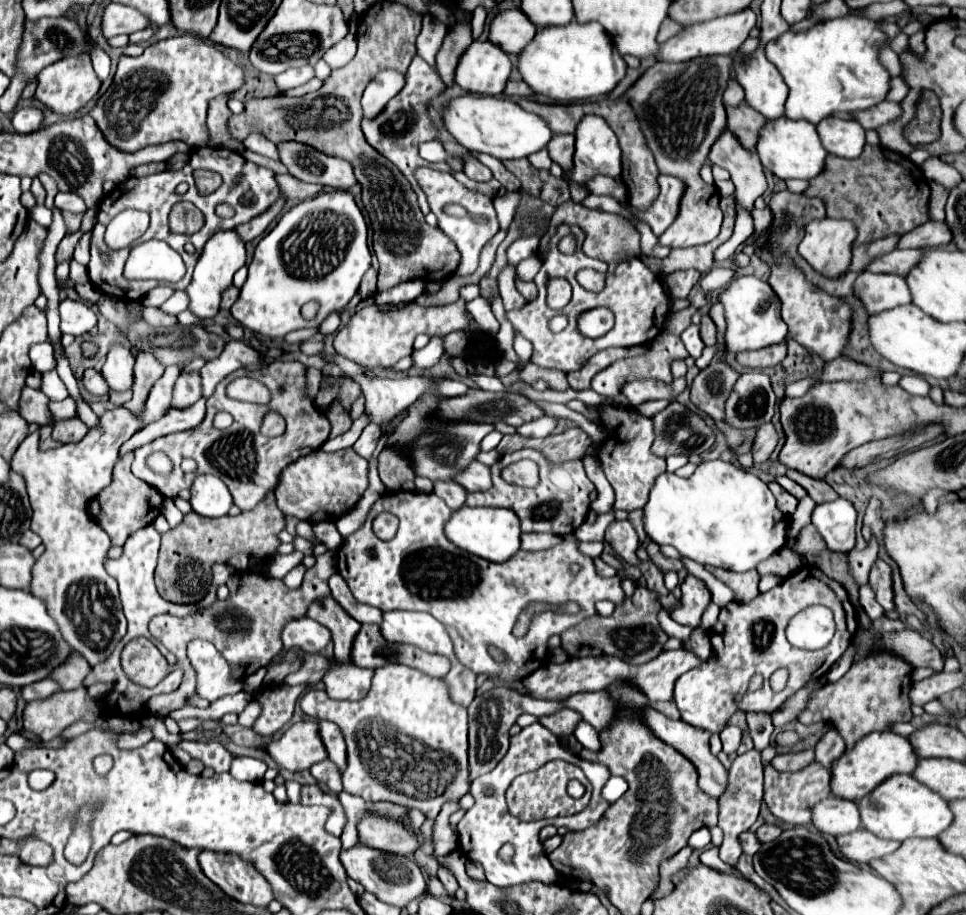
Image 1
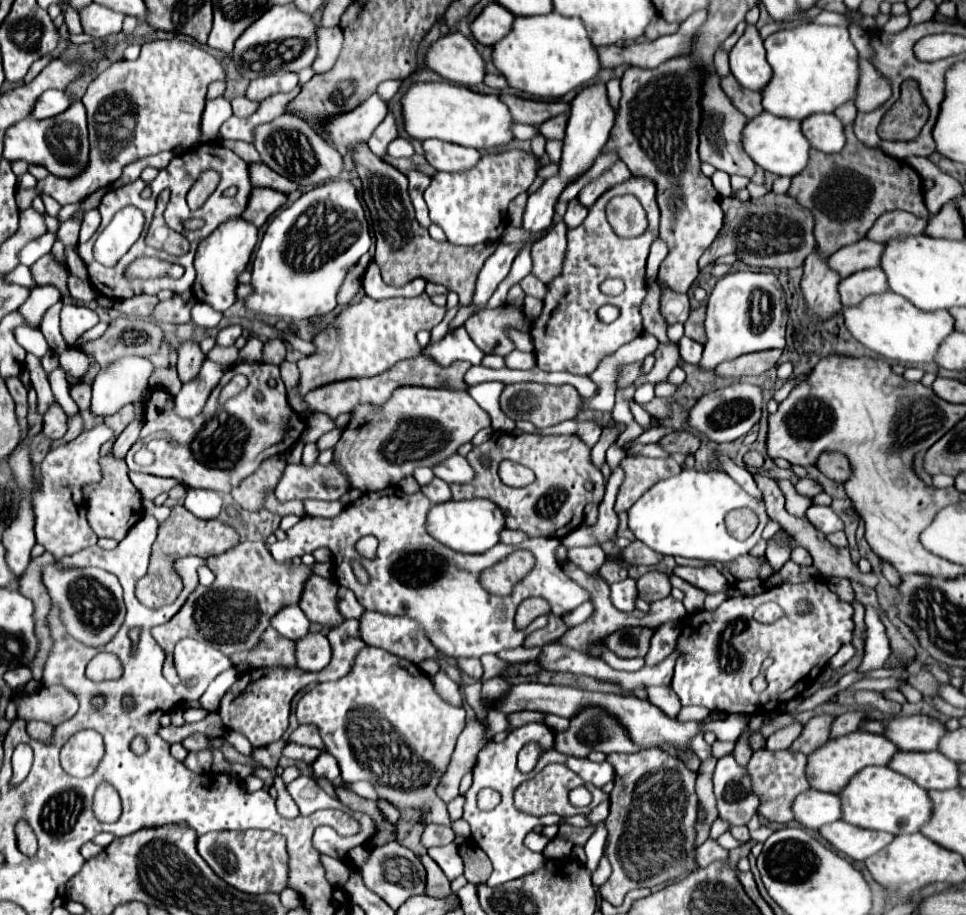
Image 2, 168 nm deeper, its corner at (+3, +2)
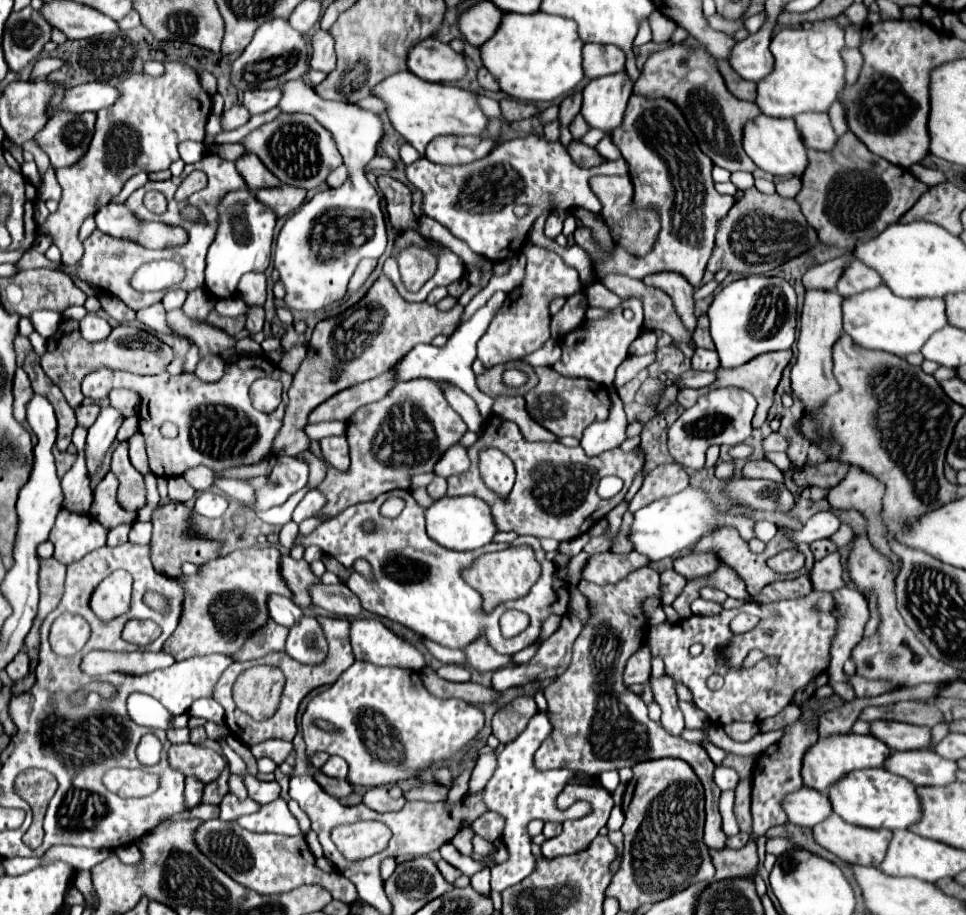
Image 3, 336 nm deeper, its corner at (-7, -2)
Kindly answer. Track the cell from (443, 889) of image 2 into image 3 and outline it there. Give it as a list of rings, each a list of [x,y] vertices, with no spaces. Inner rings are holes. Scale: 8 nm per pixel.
[[[444,860],[436,862],[436,866],[438,866],[438,870],[444,874],[444,878],[448,880],[448,884],[454,884],[454,880],[460,876],[460,872],[458,872],[454,866],[448,866],[448,862],[444,862]]]

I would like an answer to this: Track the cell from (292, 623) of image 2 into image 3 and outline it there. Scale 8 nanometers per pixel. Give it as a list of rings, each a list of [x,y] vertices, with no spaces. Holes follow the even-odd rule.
[[[284,596],[268,598],[268,610],[270,610],[270,618],[274,622],[286,626],[286,628],[292,628],[304,616],[302,608],[296,606],[290,598],[284,598]]]

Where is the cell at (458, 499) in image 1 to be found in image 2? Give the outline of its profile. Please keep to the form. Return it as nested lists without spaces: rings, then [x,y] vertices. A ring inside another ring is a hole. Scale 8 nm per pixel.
[[[434,478],[430,484],[422,486],[422,492],[424,492],[424,494],[428,496],[428,500],[434,502],[434,504],[438,504],[438,502],[448,502],[448,500],[452,498],[450,486],[448,486],[444,480],[440,480],[440,478]]]

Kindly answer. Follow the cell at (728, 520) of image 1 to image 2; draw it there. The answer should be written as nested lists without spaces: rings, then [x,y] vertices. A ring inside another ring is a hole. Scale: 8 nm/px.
[[[684,468],[682,474],[666,478],[652,486],[630,510],[628,510],[628,528],[636,540],[644,542],[658,554],[684,556],[684,558],[702,558],[710,562],[730,562],[742,554],[748,554],[754,544],[760,540],[764,526],[768,524],[768,514],[764,502],[756,502],[746,494],[726,472],[698,472]],[[734,508],[752,508],[758,516],[758,528],[754,534],[740,542],[728,534],[724,526],[724,516]]]

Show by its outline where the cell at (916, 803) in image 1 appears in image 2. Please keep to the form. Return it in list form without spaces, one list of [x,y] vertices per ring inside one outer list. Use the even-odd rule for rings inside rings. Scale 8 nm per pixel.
[[[870,766],[850,778],[850,782],[838,792],[842,802],[842,820],[858,828],[882,830],[890,834],[918,832],[932,814],[932,802],[918,784],[890,770],[888,766]]]

